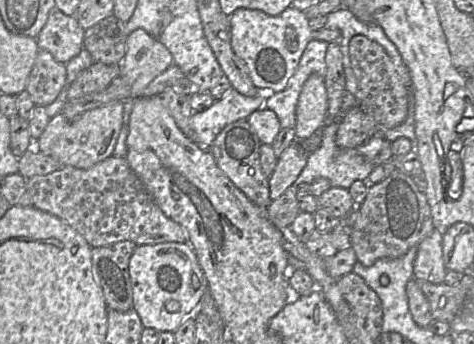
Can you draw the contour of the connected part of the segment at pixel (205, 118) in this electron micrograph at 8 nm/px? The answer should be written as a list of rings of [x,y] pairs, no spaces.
[[[231,87],[226,94],[215,100],[206,110],[193,112],[190,126],[196,135],[196,144],[208,148],[216,136],[228,125],[248,116],[258,110],[266,98],[275,92],[270,89],[258,89],[258,95],[245,96]]]

